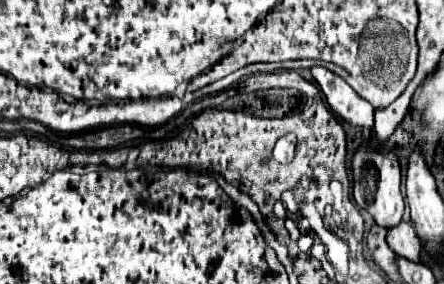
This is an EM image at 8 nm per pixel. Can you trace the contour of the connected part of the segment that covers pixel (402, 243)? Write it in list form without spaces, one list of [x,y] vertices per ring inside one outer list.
[[[402,221],[400,225],[388,229],[388,237],[386,239],[388,239],[390,249],[396,255],[400,255],[404,259],[412,259],[414,263],[420,261],[422,245],[420,245],[420,239],[418,239],[418,235],[416,235],[416,231],[414,231],[414,227],[410,223]]]

